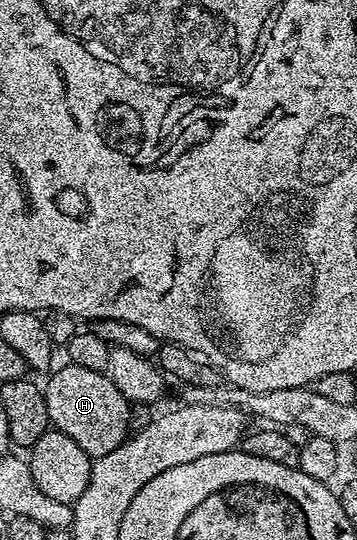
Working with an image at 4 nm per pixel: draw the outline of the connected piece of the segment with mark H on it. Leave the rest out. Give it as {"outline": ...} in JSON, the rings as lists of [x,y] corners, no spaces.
{"outline":[[[64,363],[58,369],[47,378],[48,385],[43,386],[51,428],[70,435],[70,439],[74,439],[74,443],[78,443],[78,447],[82,447],[90,458],[110,455],[110,451],[114,451],[114,447],[121,445],[129,436],[130,402],[108,373],[89,371],[71,363]]]}

